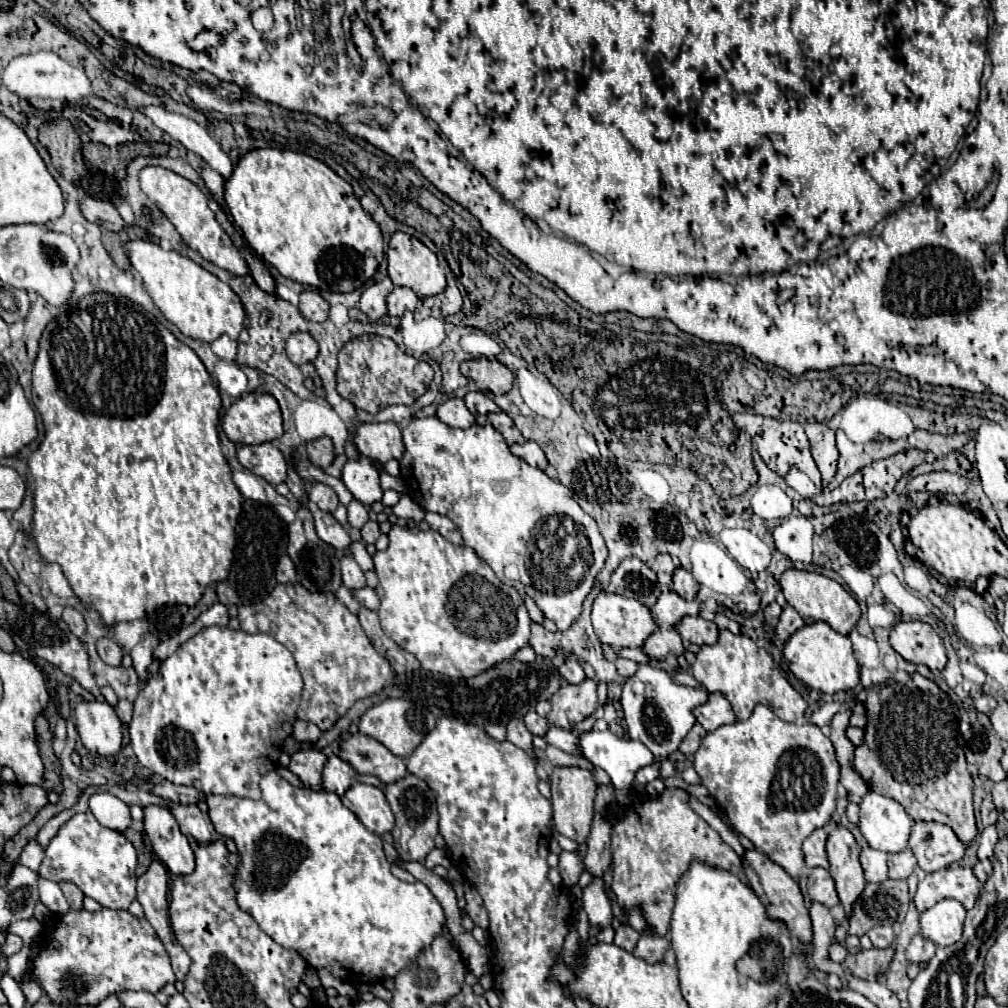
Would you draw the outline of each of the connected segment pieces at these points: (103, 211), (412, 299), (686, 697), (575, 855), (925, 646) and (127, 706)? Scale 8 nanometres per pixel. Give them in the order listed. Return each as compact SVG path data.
M84 198L80 200L80 212L88 222L98 224L102 230L112 230L112 232L120 232L126 224L120 218L118 210L104 200L96 200L96 198Z
M394 288L388 296L388 314L390 316L402 316L408 310L414 310L418 306L418 296L410 288Z
M640 664L638 672L624 682L620 704L624 708L624 722L632 740L642 742L656 760L664 760L678 750L680 742L696 724L692 710L706 702L706 694L696 688L680 686L670 680L670 674L650 664Z
M578 846L576 852L562 852L560 854L560 864L558 864L558 872L564 880L564 884L576 884L580 878L580 868L582 868L582 856L580 856L582 846Z
M898 622L890 632L890 644L904 660L926 664L932 672L940 672L946 666L942 638L930 624Z
M120 700L118 708L116 708L116 714L122 720L122 724L128 724L132 720L132 704L128 700Z

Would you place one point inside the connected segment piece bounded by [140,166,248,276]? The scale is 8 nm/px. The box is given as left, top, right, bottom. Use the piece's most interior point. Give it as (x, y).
(182, 202)

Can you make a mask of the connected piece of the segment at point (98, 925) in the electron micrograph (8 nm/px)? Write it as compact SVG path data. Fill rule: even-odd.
M70 910L56 924L52 936L62 936L62 946L52 942L38 954L32 964L32 978L40 982L42 990L54 1004L98 1004L108 994L122 990L146 990L156 994L176 980L170 958L148 920L136 918L128 910Z

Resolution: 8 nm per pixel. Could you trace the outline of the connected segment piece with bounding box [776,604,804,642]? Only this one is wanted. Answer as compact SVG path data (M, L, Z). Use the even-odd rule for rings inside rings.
M788 604L784 606L782 614L780 614L780 622L776 626L776 634L782 642L786 642L796 630L800 630L804 626L804 620L798 616L798 612L794 612L794 608Z

